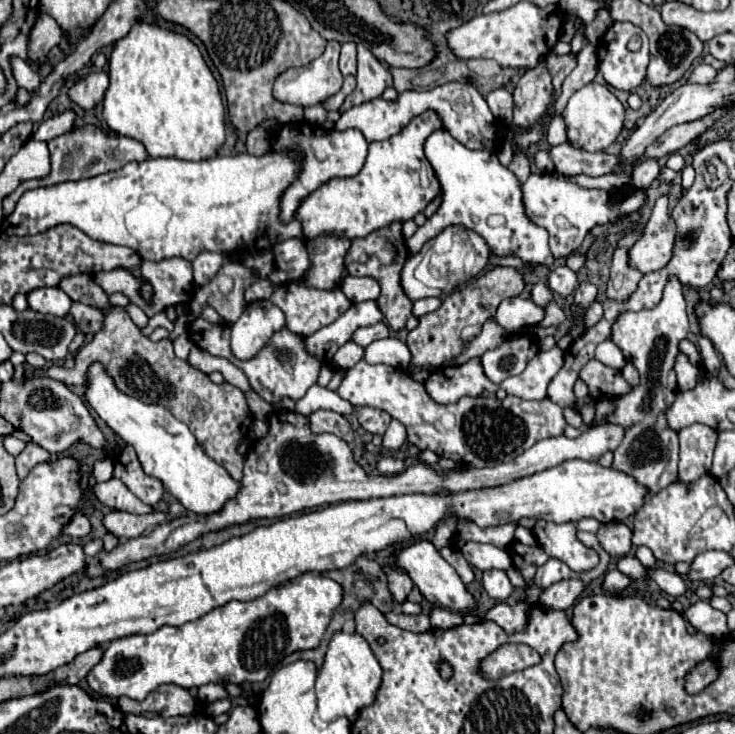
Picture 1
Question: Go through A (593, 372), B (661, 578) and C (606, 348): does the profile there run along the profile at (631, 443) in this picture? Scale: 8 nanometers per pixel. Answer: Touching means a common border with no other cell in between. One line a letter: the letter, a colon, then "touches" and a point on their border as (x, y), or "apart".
A: touches (622, 395)
B: apart
C: touches (619, 349)

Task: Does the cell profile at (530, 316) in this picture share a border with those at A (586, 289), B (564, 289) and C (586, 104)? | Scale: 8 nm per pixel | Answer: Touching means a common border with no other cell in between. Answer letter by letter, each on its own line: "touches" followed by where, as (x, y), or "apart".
A: apart
B: apart
C: apart

